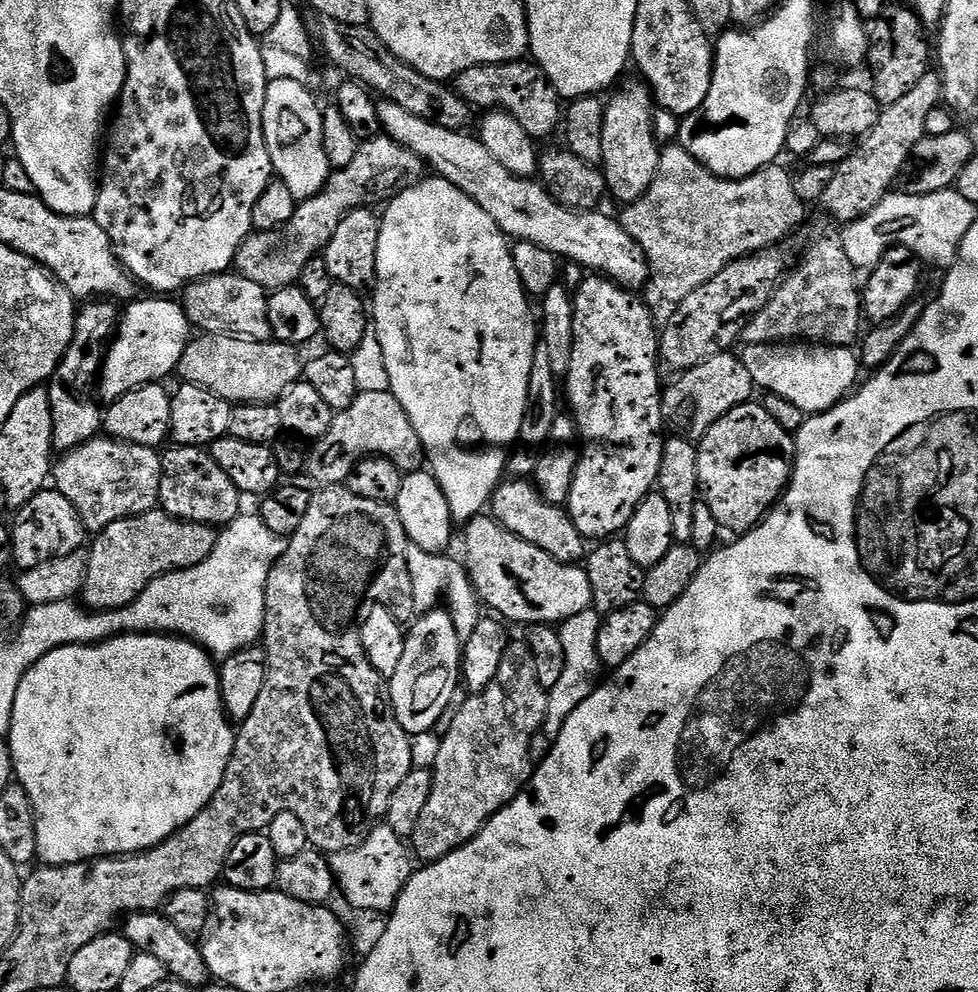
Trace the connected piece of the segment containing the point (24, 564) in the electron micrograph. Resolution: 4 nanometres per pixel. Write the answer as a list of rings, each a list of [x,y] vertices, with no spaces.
[[[45,490],[34,494],[34,498],[19,508],[15,516],[16,521],[10,524],[10,531],[12,558],[17,569],[42,566],[42,562],[66,558],[66,554],[74,554],[85,547],[86,533],[82,518],[78,518],[78,510],[74,510],[70,501],[58,491]]]

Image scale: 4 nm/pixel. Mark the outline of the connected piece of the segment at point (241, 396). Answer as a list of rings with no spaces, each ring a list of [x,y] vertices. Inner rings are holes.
[[[200,334],[189,339],[186,350],[180,359],[179,379],[190,386],[210,390],[218,398],[237,404],[271,404],[279,400],[291,384],[297,383],[302,376],[302,357],[293,345],[282,344],[279,340],[246,340],[239,336],[213,336]]]

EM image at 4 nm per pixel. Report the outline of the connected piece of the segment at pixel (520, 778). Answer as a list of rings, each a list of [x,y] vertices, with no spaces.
[[[509,643],[494,682],[490,682],[486,690],[467,698],[469,700],[456,713],[451,713],[452,721],[450,716],[447,721],[448,729],[440,736],[438,758],[430,769],[430,799],[426,802],[426,810],[422,810],[422,818],[418,818],[418,826],[414,826],[410,837],[411,851],[420,862],[440,860],[473,840],[486,826],[486,822],[490,822],[494,814],[498,814],[511,800],[515,800],[516,795],[523,792],[532,779],[534,761],[530,758],[530,740],[544,727],[549,693],[538,682],[538,674],[534,674],[534,658],[527,643]]]

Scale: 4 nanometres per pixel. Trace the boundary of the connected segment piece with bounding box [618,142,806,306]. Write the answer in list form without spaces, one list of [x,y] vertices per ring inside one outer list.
[[[672,142],[661,151],[660,165],[658,166],[658,174],[654,178],[654,182],[650,186],[650,190],[646,190],[646,194],[633,204],[627,205],[622,212],[619,213],[618,219],[620,225],[626,230],[626,234],[630,234],[630,238],[634,238],[634,242],[638,242],[638,246],[642,246],[644,257],[648,263],[648,274],[650,277],[651,287],[656,287],[656,292],[664,300],[669,300],[672,306],[680,304],[690,294],[694,294],[694,290],[698,290],[698,286],[702,286],[706,282],[710,282],[710,278],[714,278],[714,274],[718,274],[730,262],[740,260],[744,256],[750,256],[753,252],[761,252],[763,248],[771,248],[779,245],[780,240],[784,240],[800,223],[804,220],[804,211],[806,205],[803,200],[798,198],[798,194],[794,194],[794,186],[792,185],[792,176],[784,168],[779,168],[779,163],[773,162],[768,167],[762,169],[761,172],[750,174],[741,180],[727,180],[721,176],[714,176],[710,170],[706,170],[706,166],[699,164],[687,150],[680,147],[679,143]]]

